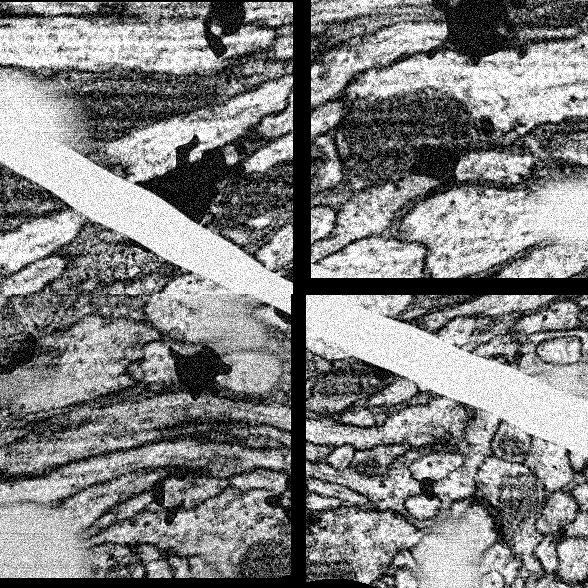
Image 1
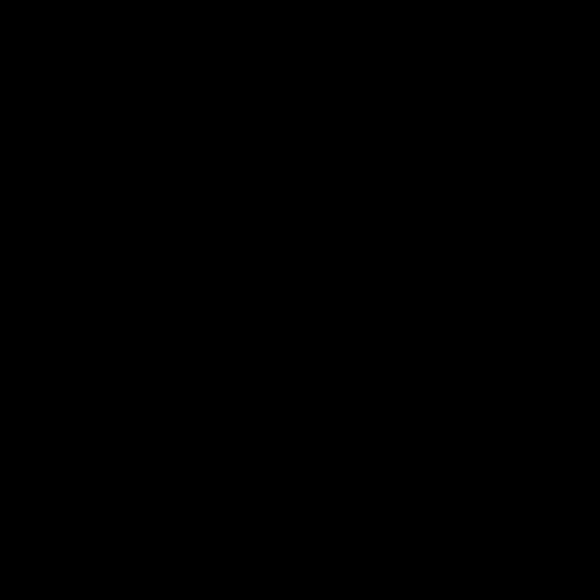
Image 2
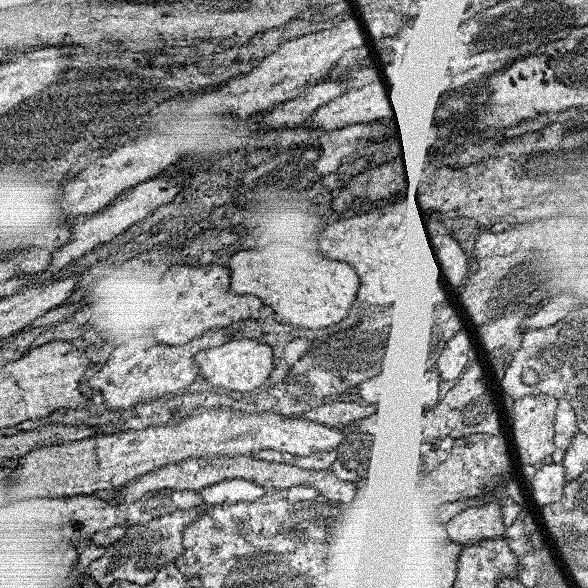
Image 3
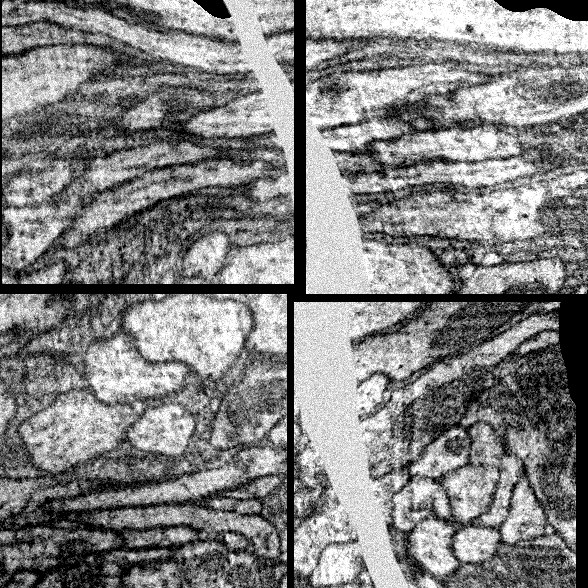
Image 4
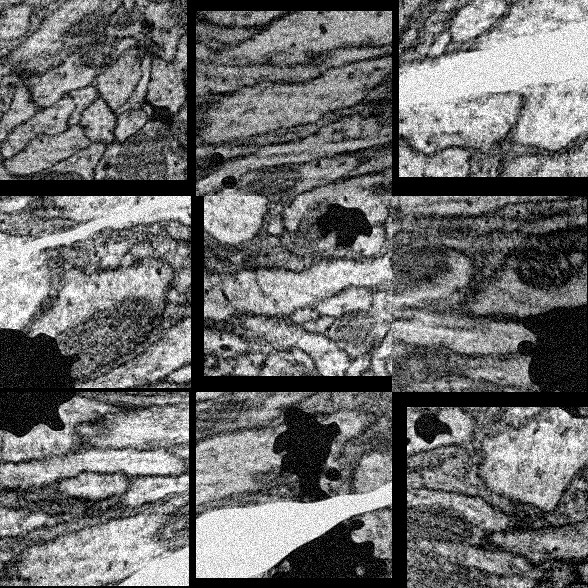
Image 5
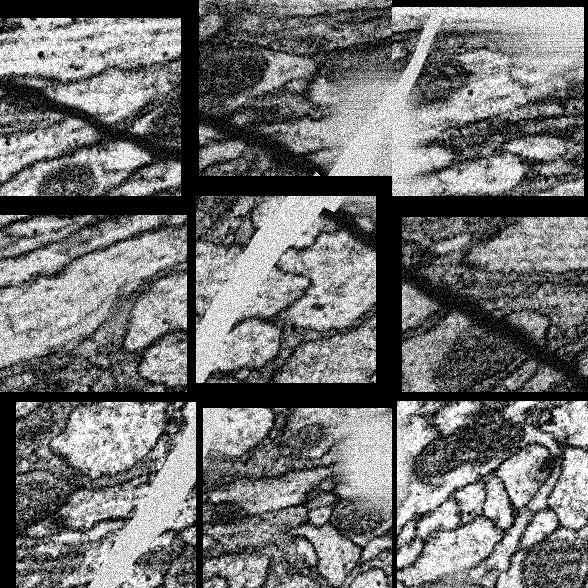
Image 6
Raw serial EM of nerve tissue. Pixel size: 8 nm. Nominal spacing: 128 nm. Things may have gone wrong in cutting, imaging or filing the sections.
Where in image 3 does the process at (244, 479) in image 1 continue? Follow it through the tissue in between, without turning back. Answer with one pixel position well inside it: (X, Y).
(227, 493)

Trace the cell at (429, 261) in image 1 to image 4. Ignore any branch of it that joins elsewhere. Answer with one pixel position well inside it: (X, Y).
(384, 284)

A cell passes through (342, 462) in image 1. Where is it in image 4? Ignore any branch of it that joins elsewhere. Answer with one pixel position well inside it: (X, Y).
(250, 507)

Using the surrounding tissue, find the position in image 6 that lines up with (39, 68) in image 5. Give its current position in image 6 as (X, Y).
(438, 449)

